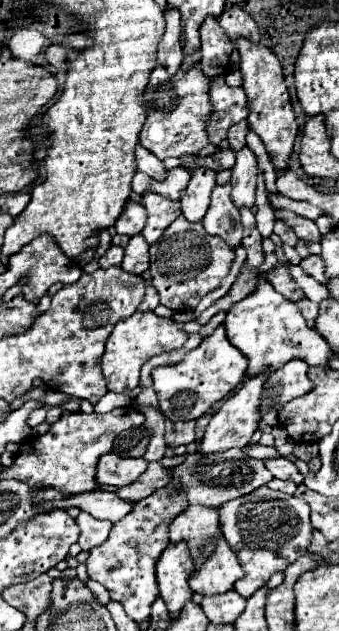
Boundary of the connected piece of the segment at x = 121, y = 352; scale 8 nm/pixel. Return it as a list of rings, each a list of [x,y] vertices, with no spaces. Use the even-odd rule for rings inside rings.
[[[137,311],[135,315],[131,315],[131,319],[117,323],[115,331],[111,333],[111,337],[107,341],[107,349],[105,349],[105,355],[103,355],[103,375],[105,375],[109,391],[125,393],[125,391],[139,387],[141,365],[147,359],[159,355],[161,351],[171,351],[171,349],[183,347],[183,343],[187,341],[187,335],[189,333],[179,329],[173,319],[157,317],[153,311],[151,313]]]

